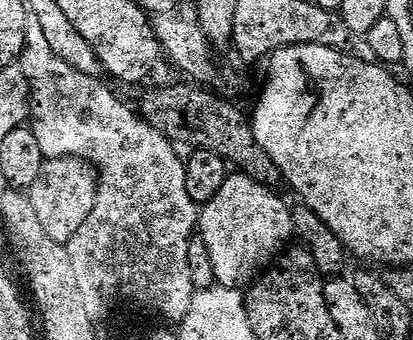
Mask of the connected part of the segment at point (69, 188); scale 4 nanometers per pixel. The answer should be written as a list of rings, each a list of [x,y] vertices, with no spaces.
[[[48,159],[44,162],[41,174],[29,189],[33,209],[45,228],[45,233],[53,237],[53,241],[66,245],[89,221],[89,213],[93,213],[93,205],[99,192],[99,177],[94,167],[83,159]]]

